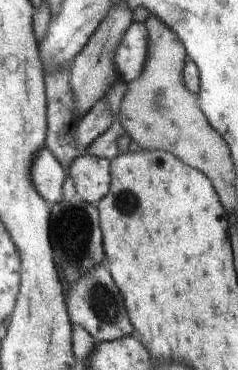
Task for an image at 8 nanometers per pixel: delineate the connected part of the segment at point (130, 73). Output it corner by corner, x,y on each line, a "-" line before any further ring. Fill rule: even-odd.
132,22
115,54
115,68
119,78
126,83
135,82
144,72
148,57
148,26
144,22

